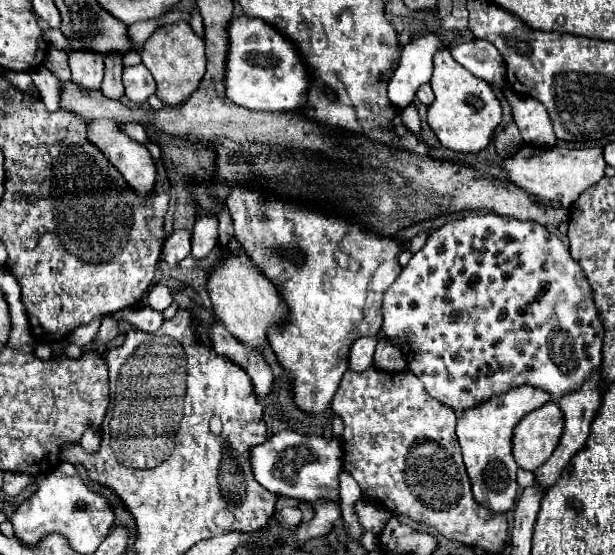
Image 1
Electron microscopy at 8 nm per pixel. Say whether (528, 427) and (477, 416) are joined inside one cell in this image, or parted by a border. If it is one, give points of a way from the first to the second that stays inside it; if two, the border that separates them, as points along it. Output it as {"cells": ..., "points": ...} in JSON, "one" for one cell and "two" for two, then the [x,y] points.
{"cells":"two","points":[[519,468],[512,453],[513,430],[528,413],[539,409],[542,405],[547,405],[551,400]]}

